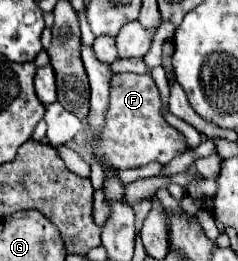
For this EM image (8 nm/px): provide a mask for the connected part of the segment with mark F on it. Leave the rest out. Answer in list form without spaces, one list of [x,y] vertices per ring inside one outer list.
[[[114,74],[110,86],[110,110],[100,138],[92,138],[90,128],[86,128],[74,140],[76,144],[90,146],[92,154],[98,160],[106,158],[120,170],[140,168],[150,162],[168,164],[172,158],[186,152],[188,144],[184,134],[170,126],[160,110],[162,102],[158,96],[158,88],[148,74]]]

